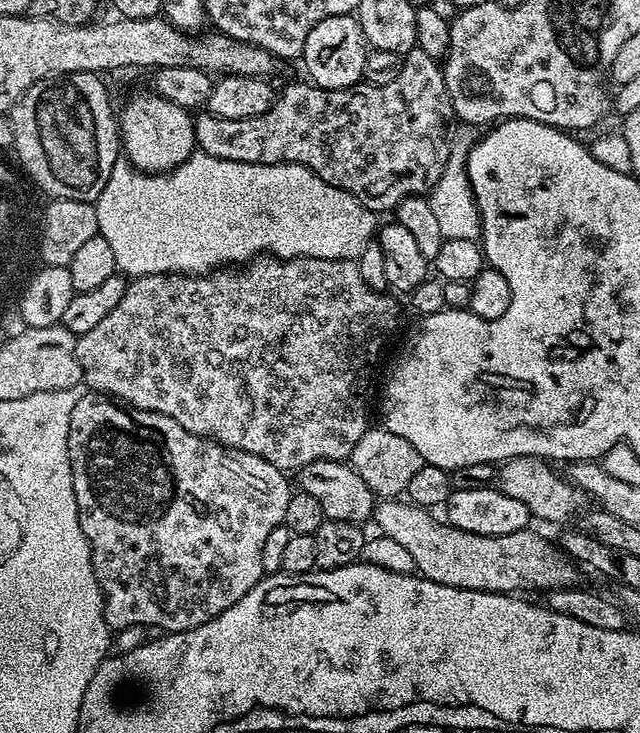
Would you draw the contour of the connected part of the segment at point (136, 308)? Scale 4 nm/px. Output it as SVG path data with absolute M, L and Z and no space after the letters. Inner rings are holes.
M271 254L260 256L257 260L249 262L245 268L237 267L235 270L216 270L211 274L181 274L179 272L159 272L153 276L137 276L125 287L122 298L116 306L92 330L86 330L76 336L76 361L80 367L80 375L83 383L88 383L93 393L103 394L108 398L115 398L125 405L141 412L157 412L182 426L187 432L192 432L195 436L207 436L208 439L224 445L226 448L236 448L240 452L249 452L266 462L275 464L281 470L299 470L305 464L314 460L343 460L347 461L352 455L354 446L362 434L366 434L370 427L368 421L368 375L372 372L372 363L380 356L380 347L384 344L384 335L396 324L396 304L391 300L393 297L387 291L377 290L373 285L368 284L360 276L357 265L348 260L327 260L326 258L314 258L313 256L296 256L292 260L281 260Z

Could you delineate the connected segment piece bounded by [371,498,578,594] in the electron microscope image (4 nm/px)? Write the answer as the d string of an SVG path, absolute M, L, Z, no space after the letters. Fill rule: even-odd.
M380 498L375 501L371 519L376 520L376 524L383 535L394 538L394 542L399 542L400 545L406 546L406 550L410 550L410 555L413 556L416 563L416 572L423 576L426 580L433 580L439 584L445 584L446 586L454 586L455 588L469 588L470 590L478 590L479 592L503 592L505 594L532 594L537 588L541 594L547 594L558 588L575 588L577 587L578 580L576 580L576 571L578 571L577 565L573 563L571 559L555 543L552 544L548 540L543 540L538 533L532 532L533 530L525 530L522 532L514 532L512 534L502 534L501 536L487 536L486 534L470 534L466 530L458 530L453 524L447 522L441 522L435 520L433 513L427 508L419 508L418 505L409 502L404 498Z

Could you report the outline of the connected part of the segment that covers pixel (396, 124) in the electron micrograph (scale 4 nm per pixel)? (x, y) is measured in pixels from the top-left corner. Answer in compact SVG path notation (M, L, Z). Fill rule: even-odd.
M411 48L409 52L403 53L402 67L398 78L394 78L394 82L386 82L385 84L366 84L361 83L355 88L347 90L342 88L317 88L311 83L304 84L288 84L284 89L279 89L278 95L275 97L274 103L268 107L265 112L258 114L254 118L242 118L241 120L220 120L211 114L203 114L204 116L196 116L194 120L194 144L203 155L213 156L219 160L229 160L230 162L246 162L247 164L300 164L304 168L310 169L315 176L322 178L322 182L326 182L335 188L341 188L343 192L348 192L354 198L358 198L358 194L354 194L352 188L362 188L368 186L370 182L382 180L376 186L388 186L386 192L382 192L380 198L374 198L376 204L370 205L369 210L373 214L382 214L389 208L395 209L400 201L413 194L420 194L425 191L426 185L429 183L430 177L425 174L424 168L430 166L432 173L437 171L438 165L442 158L446 157L450 143L450 128L448 130L448 119L453 119L452 99L446 90L446 82L444 81L444 69L434 58L430 58L430 54L426 54L426 50L421 48Z

